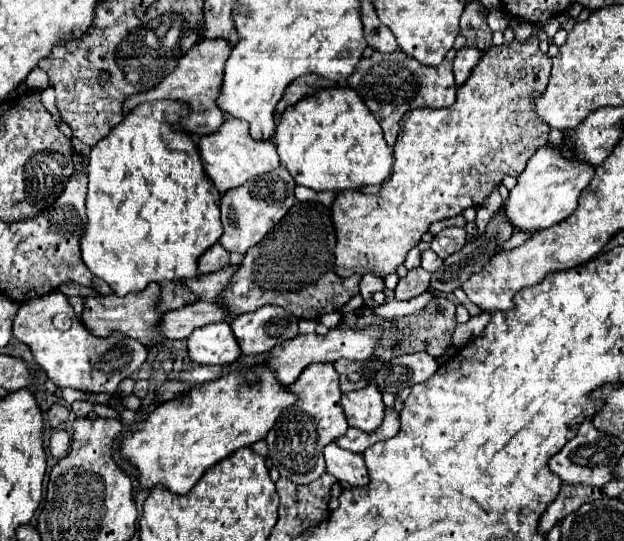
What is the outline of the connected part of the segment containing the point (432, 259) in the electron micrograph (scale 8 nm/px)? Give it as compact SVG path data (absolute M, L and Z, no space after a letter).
M427 249L427 251L421 253L421 267L427 269L429 273L435 273L435 271L441 267L441 263L443 263L441 257L435 255L431 249Z

